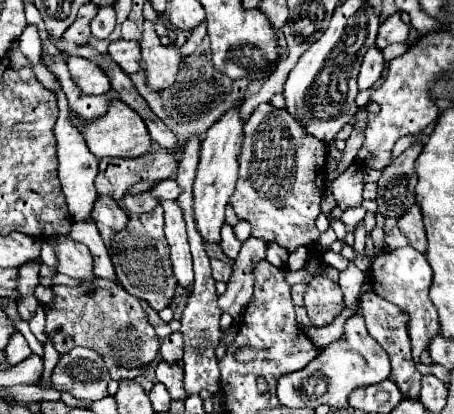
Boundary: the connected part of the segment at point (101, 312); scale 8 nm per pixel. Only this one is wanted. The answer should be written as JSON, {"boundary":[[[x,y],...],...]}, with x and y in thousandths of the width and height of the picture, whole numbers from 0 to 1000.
{"boundary":[[[209,674],[196,688],[143,693],[117,688],[117,727],[99,737],[104,785],[99,804],[117,819],[130,853],[161,838],[205,838],[240,877],[271,886],[319,886],[346,862],[350,819],[337,790],[324,780],[324,761],[306,737],[306,722],[289,717],[267,688],[236,674]]]}

